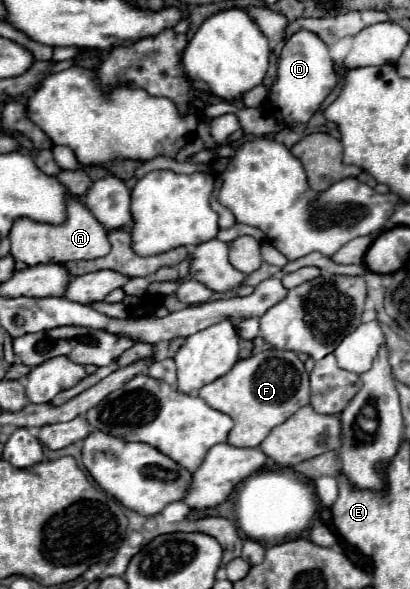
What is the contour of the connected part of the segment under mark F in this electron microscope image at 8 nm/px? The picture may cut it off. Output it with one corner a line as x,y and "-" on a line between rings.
268,349
248,359
240,359
224,377
204,385
198,393
212,409
232,417
234,427
228,435
228,443
234,447
258,447
268,433
284,423
298,407
308,405
308,373
304,363
294,351

